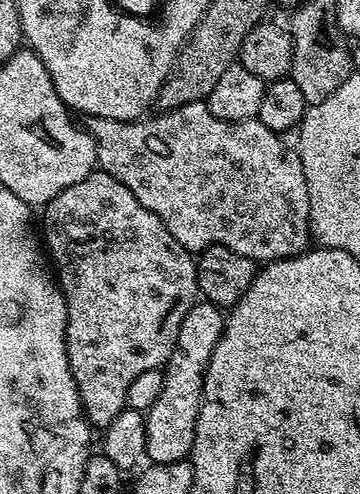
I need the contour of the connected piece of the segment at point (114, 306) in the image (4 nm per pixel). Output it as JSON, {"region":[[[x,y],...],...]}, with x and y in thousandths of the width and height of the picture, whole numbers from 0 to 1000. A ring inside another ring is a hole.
{"region":[[[261,342],[231,366],[208,366],[208,374],[175,383],[175,391],[164,391],[139,411],[122,413],[119,427],[125,427],[119,492],[131,502],[133,522],[153,543],[153,565],[181,595],[181,615],[186,617],[181,713],[192,725],[192,745],[225,806],[225,830],[233,846],[256,862],[261,856],[272,868],[289,868],[308,860],[308,852],[319,852],[319,844],[331,844],[336,832],[350,830],[353,787],[364,787],[364,771],[375,771],[375,763],[386,763],[386,755],[408,755],[408,747],[447,747],[467,735],[472,715],[492,700],[508,642],[519,642],[519,634],[553,605],[547,536],[531,510],[508,496],[497,496],[497,488],[486,488],[486,480],[475,480],[475,464],[464,464],[464,455],[453,455],[453,447],[442,447],[442,439],[431,439],[431,431],[419,431],[419,423],[408,423],[408,415],[397,415],[386,407],[386,399],[375,399],[375,391],[364,391],[364,383],[353,383],[353,374],[342,374],[342,366],[308,358],[286,344]]]}

